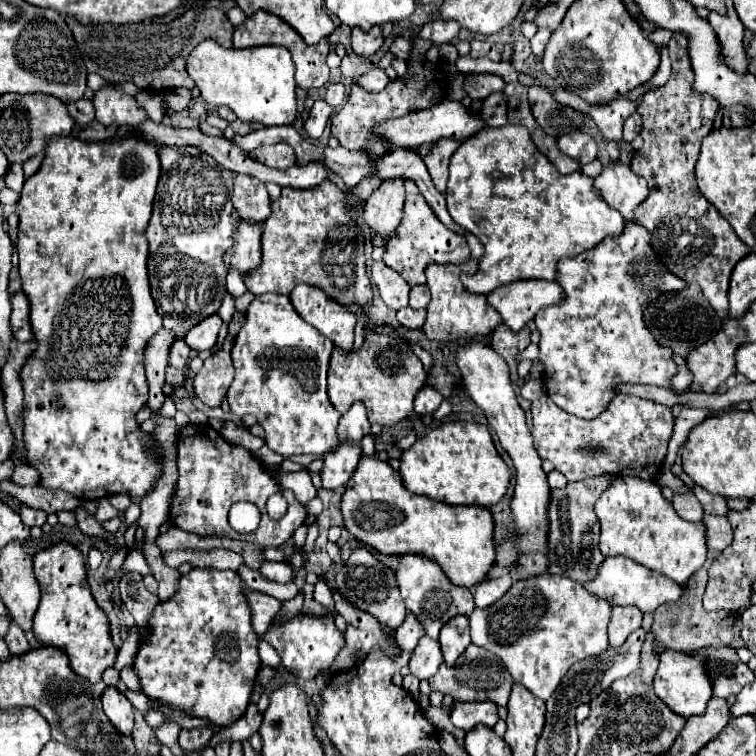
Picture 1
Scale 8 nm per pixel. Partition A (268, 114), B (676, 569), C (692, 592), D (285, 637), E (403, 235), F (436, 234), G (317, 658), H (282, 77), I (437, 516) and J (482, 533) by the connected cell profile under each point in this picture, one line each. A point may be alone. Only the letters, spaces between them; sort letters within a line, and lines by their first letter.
A H
B
C
D G
E F
I J

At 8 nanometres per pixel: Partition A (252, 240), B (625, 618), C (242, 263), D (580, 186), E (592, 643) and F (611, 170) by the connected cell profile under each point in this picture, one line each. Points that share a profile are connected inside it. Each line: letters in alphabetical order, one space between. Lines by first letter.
A C
B
D
E
F

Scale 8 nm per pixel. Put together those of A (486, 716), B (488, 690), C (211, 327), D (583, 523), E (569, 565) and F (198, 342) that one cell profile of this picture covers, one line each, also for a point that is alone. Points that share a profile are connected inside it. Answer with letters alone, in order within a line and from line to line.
A
B
C F
D E

